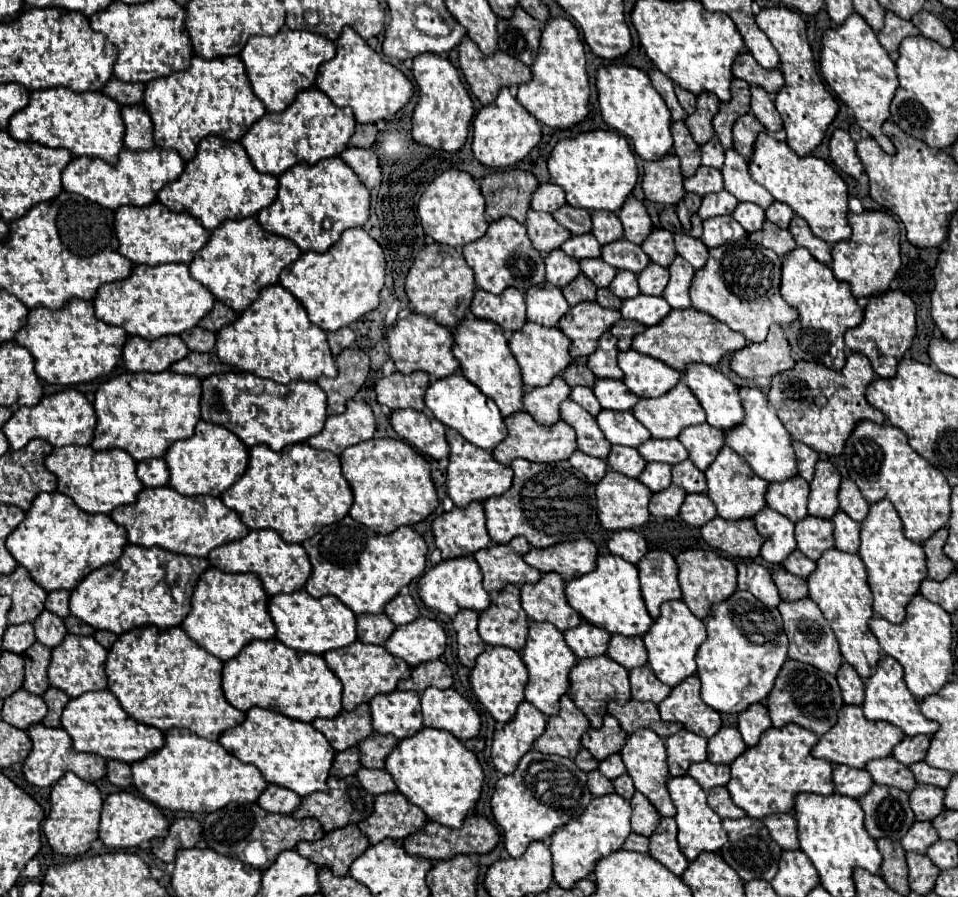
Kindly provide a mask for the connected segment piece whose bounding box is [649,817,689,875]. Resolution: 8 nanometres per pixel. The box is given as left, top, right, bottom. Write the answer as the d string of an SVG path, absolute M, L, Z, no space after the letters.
M663 817L649 837L649 855L663 863L675 875L681 875L689 865L687 857L677 847L677 825L673 817Z

